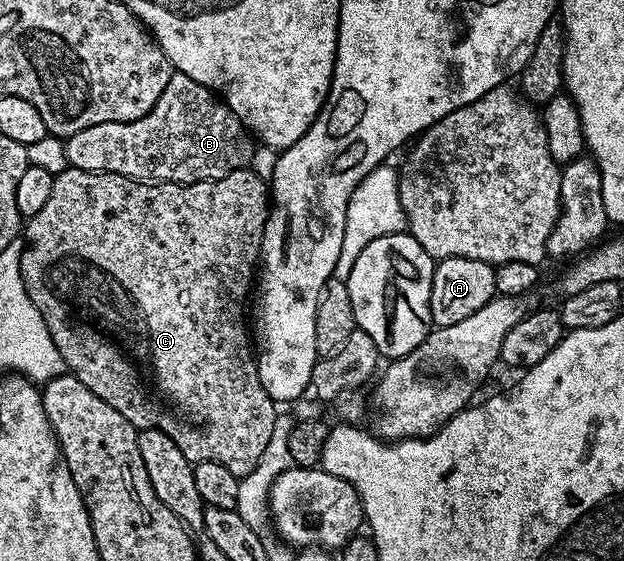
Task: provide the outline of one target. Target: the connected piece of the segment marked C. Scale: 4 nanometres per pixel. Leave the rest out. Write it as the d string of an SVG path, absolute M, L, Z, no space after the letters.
M68 168L55 175L53 192L45 208L37 216L26 219L22 231L23 251L20 270L25 290L38 312L48 325L53 344L61 352L63 365L75 378L96 394L105 404L117 408L125 420L136 431L160 430L185 452L192 464L197 462L216 462L225 464L229 472L239 479L253 472L257 462L268 447L272 435L277 403L265 392L259 375L253 338L249 333L249 318L243 315L243 305L247 302L247 293L253 290L257 278L257 267L263 252L263 233L269 213L269 186L264 179L258 178L250 168L234 170L210 182L152 182L138 178L126 178L120 174L98 174L92 170Z

